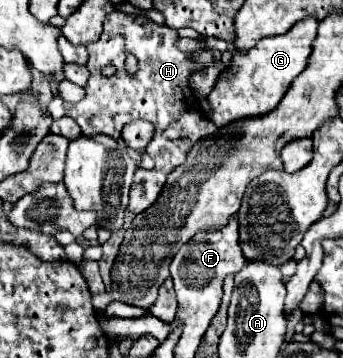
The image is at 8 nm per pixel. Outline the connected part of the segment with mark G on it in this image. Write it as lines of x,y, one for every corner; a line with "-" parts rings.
305,18
305,22
297,22
287,34
263,38
257,42
255,50
249,50
247,54
235,54
233,66
219,76
219,82
209,94
211,120
219,128
225,128
235,120
259,118
275,110
293,78
305,70
317,26
319,24
315,24
315,18

